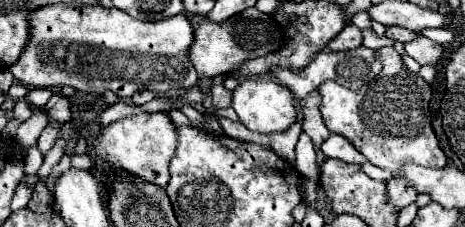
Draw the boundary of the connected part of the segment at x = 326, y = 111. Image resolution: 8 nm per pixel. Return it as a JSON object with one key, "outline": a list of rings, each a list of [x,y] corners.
{"outline":[[[393,46],[375,50],[375,58],[383,64],[383,70],[367,86],[349,90],[333,80],[319,86],[319,110],[325,126],[335,134],[345,136],[371,164],[379,168],[395,172],[409,162],[429,168],[443,168],[447,158],[431,128],[431,86],[419,74],[405,68],[399,52]]]}

